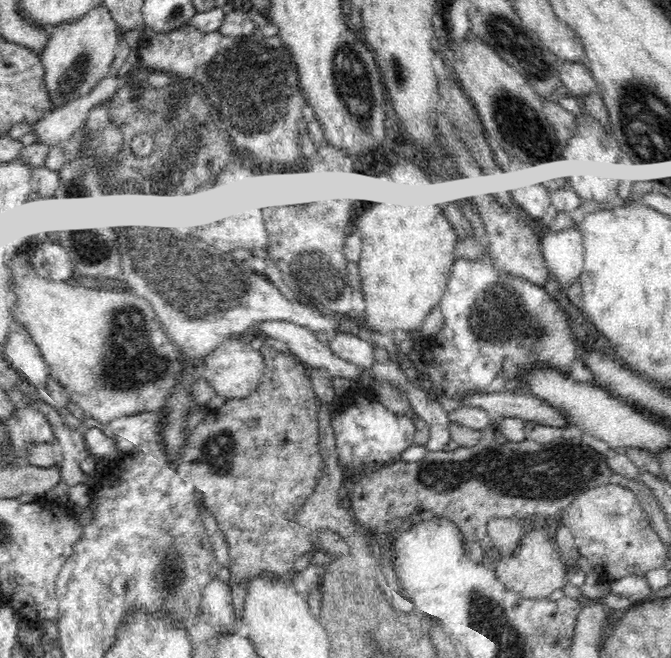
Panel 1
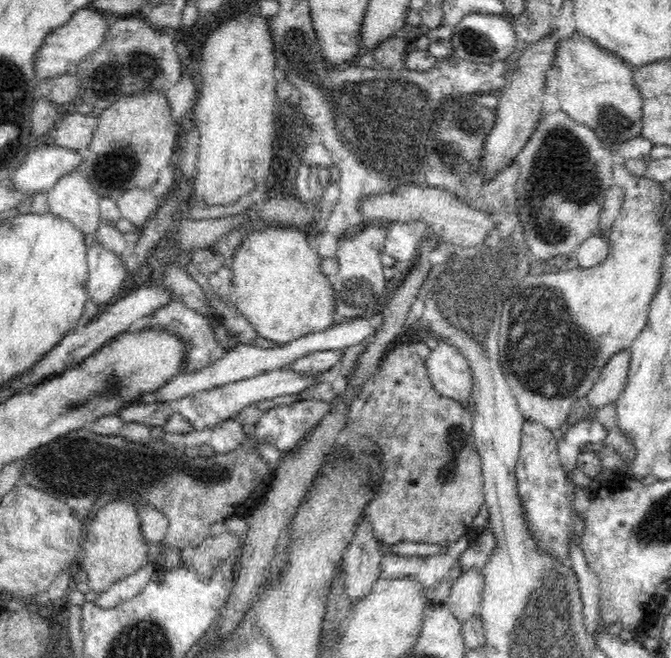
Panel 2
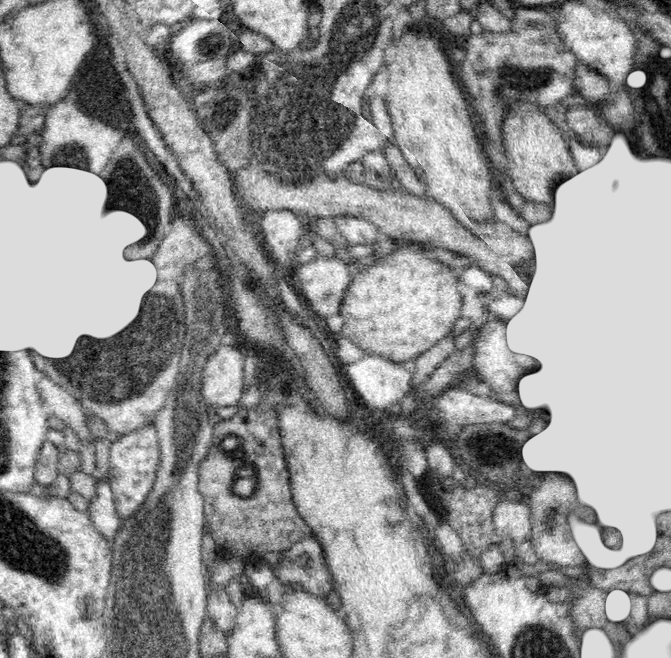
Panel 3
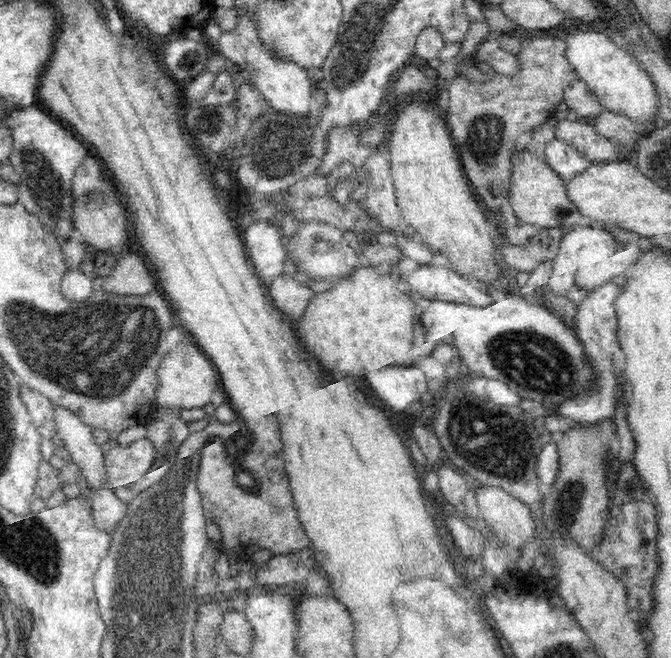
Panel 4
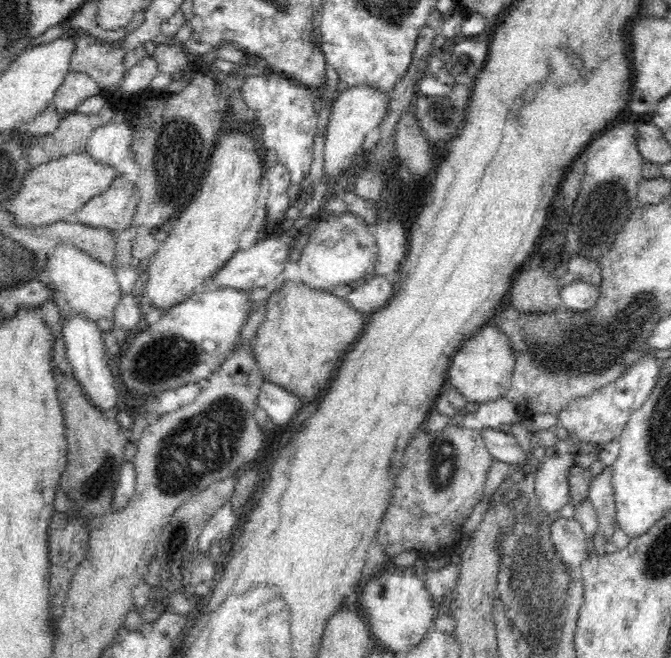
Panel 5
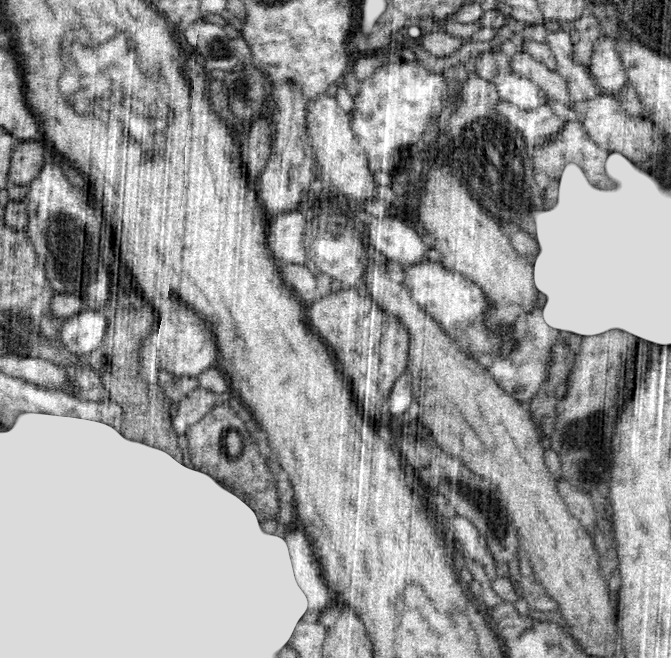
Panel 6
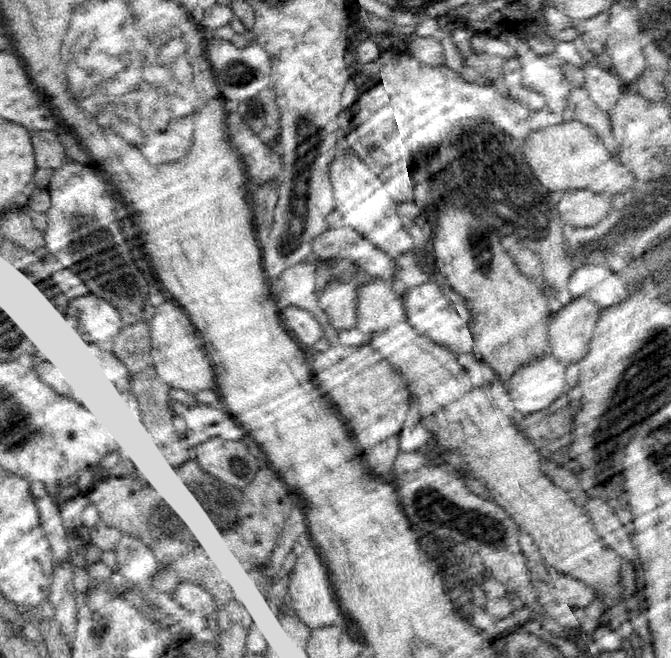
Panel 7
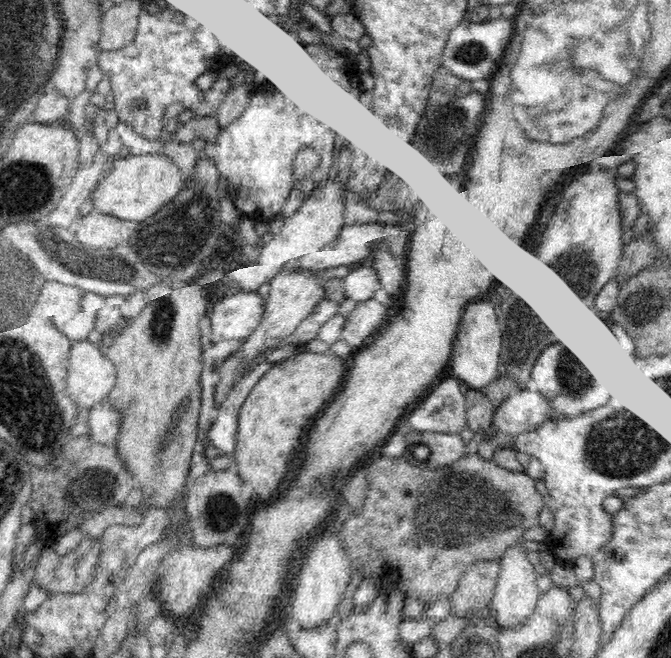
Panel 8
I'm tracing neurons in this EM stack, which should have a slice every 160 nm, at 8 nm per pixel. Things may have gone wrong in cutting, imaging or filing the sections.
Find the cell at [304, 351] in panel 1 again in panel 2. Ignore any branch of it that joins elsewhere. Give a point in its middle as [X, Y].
[205, 410]

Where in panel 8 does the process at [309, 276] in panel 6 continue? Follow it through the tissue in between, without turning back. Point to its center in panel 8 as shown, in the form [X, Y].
[369, 315]

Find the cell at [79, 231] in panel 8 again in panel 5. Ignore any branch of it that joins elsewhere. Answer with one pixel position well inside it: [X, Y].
[114, 208]

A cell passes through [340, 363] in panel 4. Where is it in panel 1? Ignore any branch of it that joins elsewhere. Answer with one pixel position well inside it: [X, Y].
[407, 250]

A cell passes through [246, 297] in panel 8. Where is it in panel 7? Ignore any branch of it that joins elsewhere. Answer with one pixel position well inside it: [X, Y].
[428, 311]

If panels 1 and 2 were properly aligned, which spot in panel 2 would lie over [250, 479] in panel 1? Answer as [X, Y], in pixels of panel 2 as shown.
[426, 478]

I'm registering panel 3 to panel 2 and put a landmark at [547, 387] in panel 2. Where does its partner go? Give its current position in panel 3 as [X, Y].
[119, 387]

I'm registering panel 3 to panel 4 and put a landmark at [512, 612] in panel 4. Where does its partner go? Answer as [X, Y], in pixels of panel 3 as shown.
[501, 613]

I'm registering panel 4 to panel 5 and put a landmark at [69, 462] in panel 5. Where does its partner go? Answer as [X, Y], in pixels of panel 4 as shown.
[614, 456]

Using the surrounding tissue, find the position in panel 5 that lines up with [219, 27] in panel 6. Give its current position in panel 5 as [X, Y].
[454, 44]

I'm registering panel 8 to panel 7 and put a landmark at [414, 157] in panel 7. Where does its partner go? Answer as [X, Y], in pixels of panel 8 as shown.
[257, 192]

